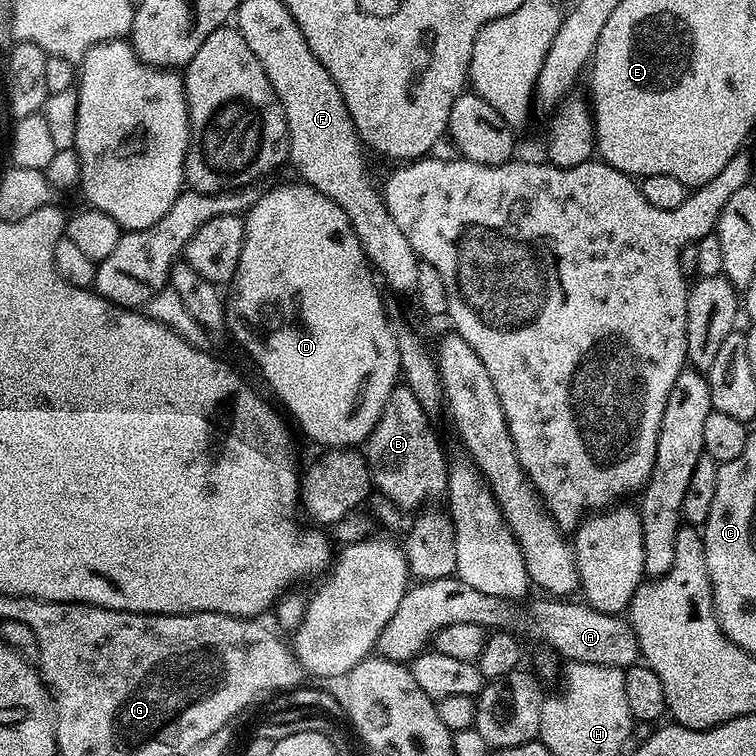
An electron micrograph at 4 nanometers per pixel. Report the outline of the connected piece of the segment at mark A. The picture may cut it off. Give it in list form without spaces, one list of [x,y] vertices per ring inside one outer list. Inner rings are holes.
[[[455,575],[413,583],[402,602],[398,602],[398,610],[394,610],[394,616],[390,622],[386,622],[380,634],[379,655],[388,660],[411,662],[429,647],[438,630],[454,626],[454,622],[474,622],[485,630],[500,630],[512,626],[508,624],[516,620],[517,626],[526,635],[541,640],[545,649],[555,652],[557,657],[568,662],[594,663],[627,670],[641,659],[636,635],[627,619],[599,612],[583,602],[568,604],[572,602],[564,598],[540,599],[544,600],[525,603],[525,608],[520,609],[520,606],[513,607],[509,601],[482,594],[474,590],[474,586],[466,586],[466,582]]]

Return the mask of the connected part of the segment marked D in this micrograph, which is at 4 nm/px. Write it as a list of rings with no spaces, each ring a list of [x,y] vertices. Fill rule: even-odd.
[[[295,183],[280,184],[277,188],[270,189],[265,196],[264,193],[257,195],[255,204],[248,209],[243,217],[242,258],[238,258],[238,270],[230,285],[232,297],[227,297],[226,300],[226,328],[229,333],[232,331],[233,338],[252,355],[252,360],[260,367],[265,382],[272,387],[273,394],[284,403],[283,411],[289,417],[292,415],[300,423],[301,430],[314,443],[324,444],[320,446],[325,449],[360,446],[367,441],[368,435],[374,430],[374,426],[382,414],[382,406],[386,406],[386,398],[390,398],[390,394],[401,379],[394,324],[393,321],[388,321],[388,316],[384,313],[384,304],[380,301],[379,290],[376,289],[377,277],[350,226],[350,218],[346,218],[342,206],[338,206],[333,200],[326,198],[326,194],[322,194],[311,184]]]

